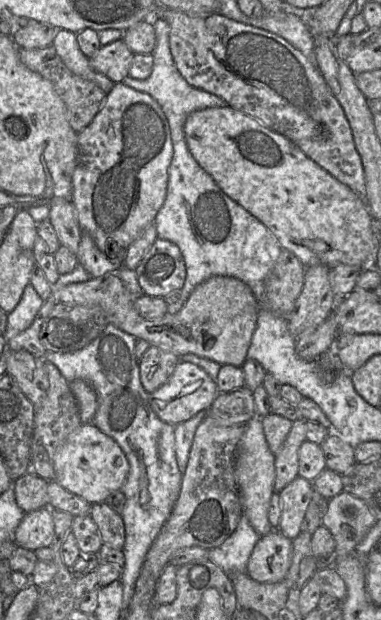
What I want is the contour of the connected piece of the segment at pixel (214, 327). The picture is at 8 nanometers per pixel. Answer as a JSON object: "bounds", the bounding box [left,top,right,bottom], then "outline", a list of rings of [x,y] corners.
{"bounds":[53,274,259,367],"outline":[[[117,274],[68,284],[54,290],[53,297],[64,304],[100,305],[111,315],[111,323],[115,323],[122,331],[179,357],[195,354],[221,365],[236,367],[241,367],[247,359],[259,311],[259,302],[252,289],[243,281],[229,276],[208,278],[192,291],[177,313],[167,313],[155,320],[144,319],[139,315],[134,307],[134,300],[138,296],[133,296],[124,287]]]}

